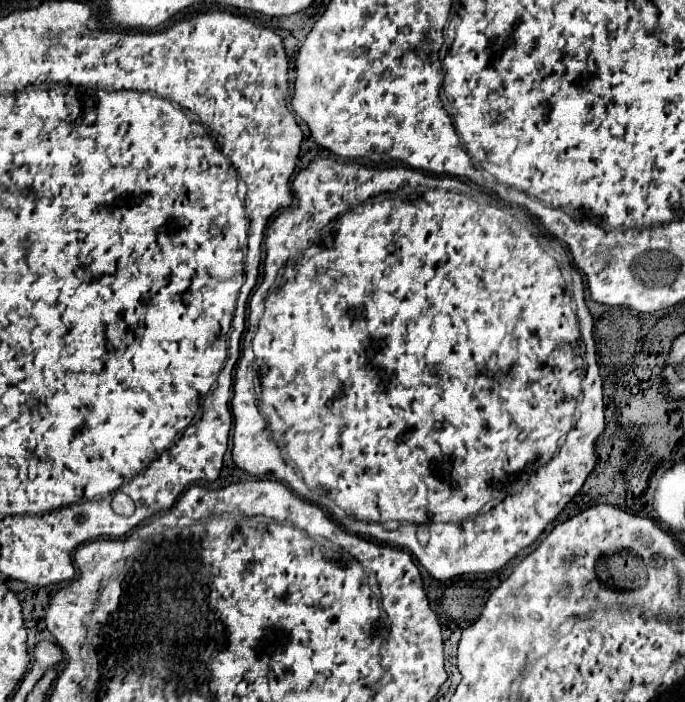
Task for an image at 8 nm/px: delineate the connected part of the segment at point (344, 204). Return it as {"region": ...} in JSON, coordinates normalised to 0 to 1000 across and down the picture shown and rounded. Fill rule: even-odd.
{"region":[[[463,224],[463,226],[460,226],[460,229],[457,229],[457,232],[454,232],[454,235],[451,235],[451,238],[448,238],[448,241],[442,241],[442,244],[436,244],[436,246],[434,246],[434,252],[431,252],[431,255],[428,255],[428,272],[431,272],[431,292],[425,292],[425,295],[422,295],[422,298],[419,298],[419,301],[413,301],[413,303],[410,303],[410,306],[407,306],[407,309],[404,309],[404,312],[401,312],[401,315],[399,315],[399,318],[396,318],[396,321],[393,321],[393,326],[390,326],[390,340],[387,340],[387,377],[384,377],[384,383],[387,383],[387,386],[384,386],[384,400],[381,400],[381,406],[378,406],[378,409],[375,409],[375,412],[372,412],[372,417],[369,417],[369,423],[366,423],[366,429],[364,429],[364,454],[361,454],[361,457],[359,457],[359,473],[358,473],[358,477],[356,477],[356,480],[355,480],[355,484],[353,484],[353,494],[355,494],[355,496],[353,496],[353,497],[352,497],[352,509],[349,509],[349,514],[346,514],[346,523],[343,523],[343,540],[340,540],[340,568],[337,568],[337,588],[340,588],[340,657],[343,657],[343,662],[346,662],[346,665],[349,665],[349,668],[355,668],[355,671],[361,671],[361,674],[364,674],[364,677],[396,677],[396,679],[401,679],[401,682],[407,682],[407,685],[413,685],[413,688],[419,688],[419,691],[422,691],[422,694],[425,694],[425,697],[428,697],[428,699],[431,699],[431,702],[434,702],[434,704],[435,704],[435,705],[439,705],[439,708],[448,708],[448,705],[451,705],[451,702],[454,702],[454,699],[451,699],[451,694],[454,694],[454,698],[455,698],[455,697],[463,697],[463,691],[466,691],[466,694],[469,694],[469,697],[472,697],[472,699],[474,699],[474,702],[477,702],[477,705],[480,705],[480,711],[483,711],[483,714],[486,714],[486,717],[492,717],[492,719],[495,719],[495,722],[498,722],[498,725],[501,725],[501,728],[509,728],[509,734],[521,734],[521,739],[515,739],[515,736],[495,736],[495,745],[498,745],[498,748],[501,748],[501,751],[504,751],[504,754],[509,754],[509,756],[512,756],[512,759],[518,759],[518,762],[527,762],[527,765],[530,765],[530,766],[531,766],[531,768],[539,768],[539,769],[542,769],[542,771],[545,771],[545,772],[549,772],[549,774],[559,774],[559,776],[562,776],[562,775],[565,775],[565,776],[571,776],[571,778],[572,778],[572,779],[585,779],[585,782],[591,782],[591,785],[597,785],[597,788],[600,788],[600,791],[606,791],[606,796],[609,796],[609,799],[612,799],[612,802],[615,802],[615,805],[618,805],[618,808],[620,808],[620,811],[623,811],[623,816],[626,816],[626,819],[629,819],[629,822],[632,822],[632,825],[638,825],[638,828],[653,828],[653,825],[658,825],[658,822],[667,822],[667,819],[679,819],[679,816],[714,816],[714,813],[726,813],[726,811],[731,811],[731,808],[734,808],[734,805],[737,805],[737,802],[740,802],[740,799],[743,799],[743,796],[749,796],[749,793],[752,793],[752,791],[755,791],[755,788],[758,788],[758,785],[761,785],[761,782],[766,782],[766,779],[772,779],[772,776],[775,776],[775,774],[778,774],[778,771],[781,771],[781,768],[784,768],[784,765],[787,765],[787,762],[790,762],[790,759],[793,759],[793,754],[796,754],[796,751],[799,751],[799,748],[801,748],[801,745],[804,745],[804,742],[807,742],[807,739],[810,739],[810,736],[813,736],[813,734],[816,734],[816,731],[819,731],[819,728],[822,728],[822,722],[825,722],[825,719],[828,719],[828,717],[831,717],[831,714],[834,714],[834,711],[836,711],[836,708],[839,708],[839,705],[842,705],[842,702],[845,702],[845,697],[848,697],[848,694],[851,694],[851,688],[854,688],[854,682],[857,682],[857,677],[860,677],[860,674],[863,674],[863,671],[866,671],[866,665],[869,665],[869,660],[872,660],[872,648],[869,648],[869,628],[872,628],[872,623],[874,623],[874,620],[877,620],[877,617],[880,617],[880,611],[883,611],[883,591],[880,591],[880,543],[877,543],[877,534],[874,534],[874,520],[872,520],[872,506],[869,506],[869,483],[866,483],[866,452],[863,452],[863,446],[860,446],[860,440],[857,440],[857,434],[854,434],[854,429],[851,429],[851,397],[848,397],[848,392],[845,392],[845,386],[844,386],[844,385],[842,385],[842,382],[841,382],[841,380],[839,380],[839,379],[838,379],[838,377],[836,377],[836,375],[835,375],[835,372],[834,372],[834,368],[832,368],[832,365],[831,365],[831,360],[829,360],[829,359],[828,359],[828,356],[826,356],[826,353],[823,353],[823,352],[822,352],[822,349],[820,349],[820,348],[819,348],[819,346],[818,346],[818,345],[815,345],[815,343],[812,343],[812,342],[810,342],[810,340],[806,340],[806,339],[803,339],[803,338],[800,338],[800,339],[797,339],[797,338],[796,338],[796,339],[794,339],[794,338],[793,338],[793,336],[790,336],[790,335],[787,335],[787,328],[785,328],[785,319],[784,319],[784,318],[782,318],[782,315],[781,315],[781,313],[778,313],[778,312],[777,312],[777,311],[775,311],[775,309],[772,309],[772,308],[768,308],[768,306],[766,306],[766,308],[765,308],[765,305],[762,305],[762,303],[761,303],[761,309],[755,309],[755,308],[749,308],[749,305],[747,305],[747,306],[746,306],[746,302],[745,302],[745,301],[746,301],[746,298],[747,298],[747,299],[749,299],[749,298],[750,298],[750,296],[746,296],[746,295],[745,295],[745,293],[743,293],[743,296],[742,296],[742,295],[740,295],[740,293],[734,293],[734,292],[731,292],[731,293],[726,293],[726,292],[728,292],[728,289],[723,289],[723,286],[717,286],[717,281],[715,281],[715,279],[714,279],[714,278],[712,278],[712,276],[709,276],[709,275],[705,275],[705,274],[702,274],[702,272],[699,272],[699,271],[692,271],[692,274],[688,274],[688,275],[685,275],[685,264],[679,264],[679,261],[673,261],[673,258],[670,258],[670,255],[664,255],[664,252],[650,252],[650,249],[647,249],[647,252],[635,252],[635,249],[626,249],[626,246],[618,246],[618,244],[609,244],[609,241],[600,241],[600,238],[591,238],[591,235],[580,235],[580,238],[565,238],[565,241],[542,241],[542,238],[530,238],[530,235],[521,235],[521,232],[504,232],[504,229],[498,229],[498,232],[495,232],[495,229],[492,229],[492,226],[483,226],[483,224]],[[419,372],[422,372],[422,377],[419,377],[419,380],[416,380],[416,383],[413,383],[413,397],[410,397],[410,406],[407,406],[407,409],[401,409],[401,412],[399,412],[399,415],[396,415],[396,417],[393,417],[393,412],[396,412],[396,409],[399,409],[399,403],[401,403],[401,397],[404,397],[404,389],[407,389],[407,383],[410,383],[410,380],[413,380],[413,377],[416,377],[416,375],[419,375]],[[562,742],[582,742],[582,745],[588,745],[588,748],[582,748],[582,751],[580,751],[580,754],[562,754],[562,751],[559,751],[559,748],[553,748],[553,745],[562,745]],[[606,745],[609,745],[609,748],[626,748],[626,745],[632,745],[632,748],[629,748],[629,771],[626,771],[626,776],[623,776],[623,779],[615,779],[615,776],[612,776],[612,774],[609,774],[609,765],[606,765],[606,754],[609,754],[609,748],[606,748]]]}

